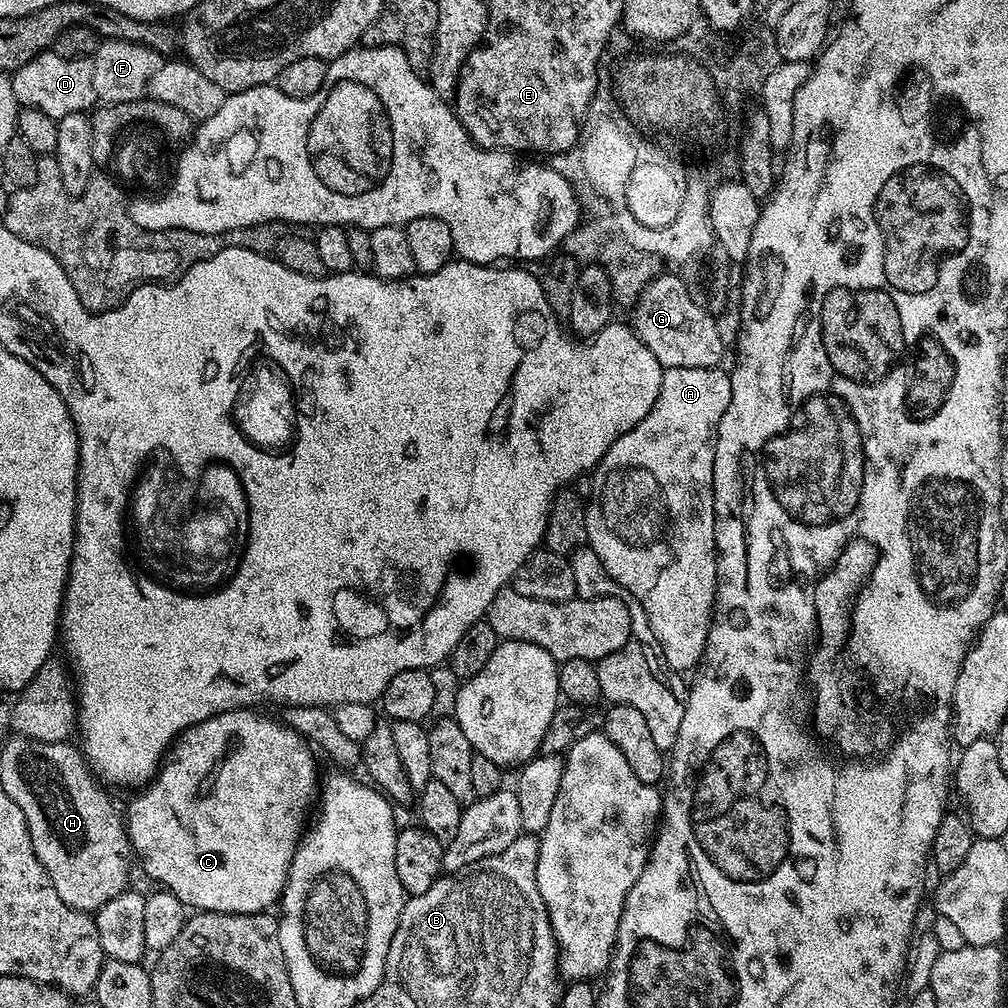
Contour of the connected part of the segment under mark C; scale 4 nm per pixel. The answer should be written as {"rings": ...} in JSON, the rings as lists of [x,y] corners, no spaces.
{"rings":[[[237,710],[223,712],[201,724],[188,728],[179,737],[178,743],[167,753],[154,779],[148,788],[126,812],[128,839],[133,849],[144,855],[144,868],[152,880],[161,880],[167,891],[173,892],[182,903],[192,910],[202,912],[262,912],[271,909],[271,904],[281,899],[284,885],[288,883],[288,875],[292,870],[298,845],[301,843],[300,831],[304,828],[304,815],[308,812],[308,792],[316,788],[316,760],[307,748],[305,737],[287,723],[271,720],[268,716],[259,716],[256,710]]]}

